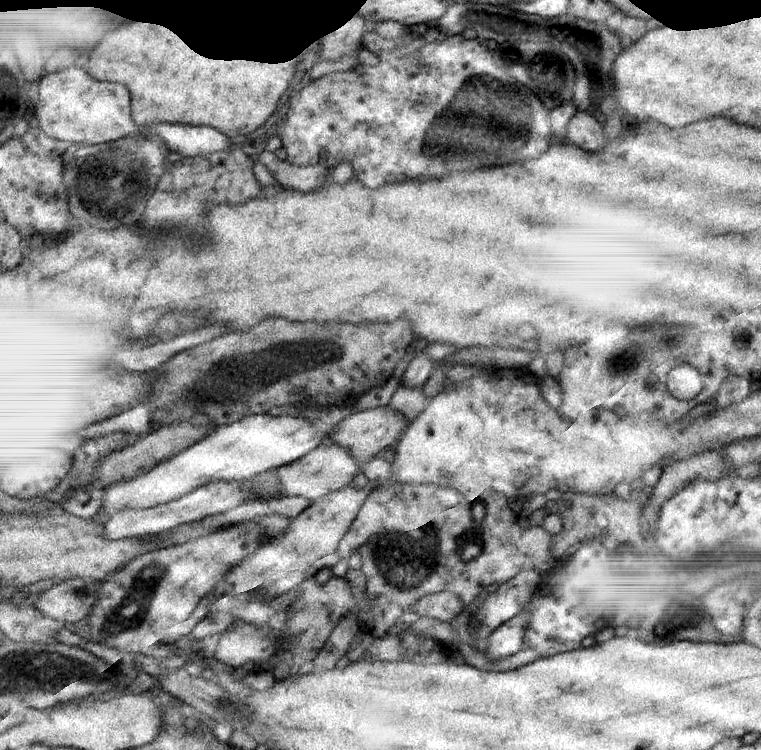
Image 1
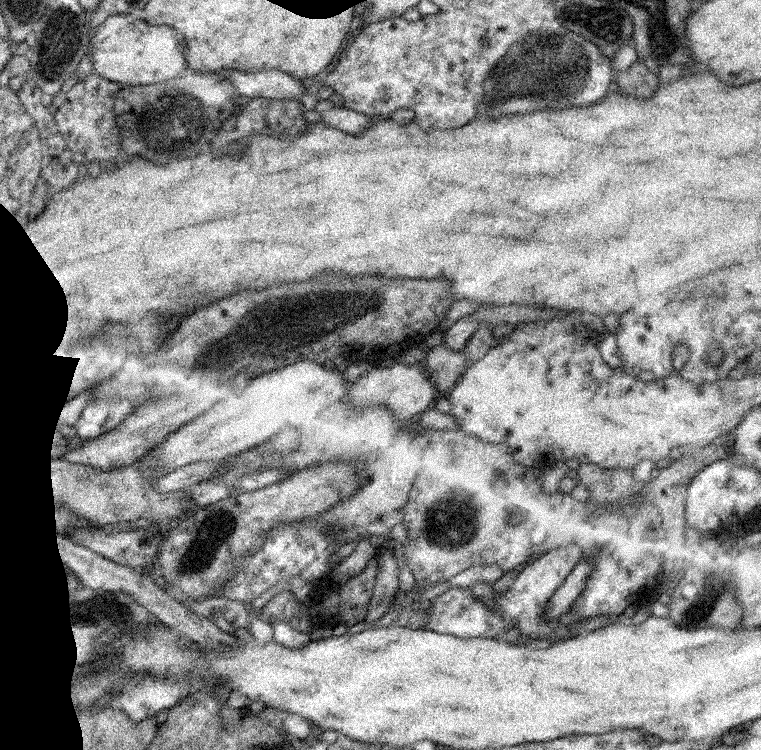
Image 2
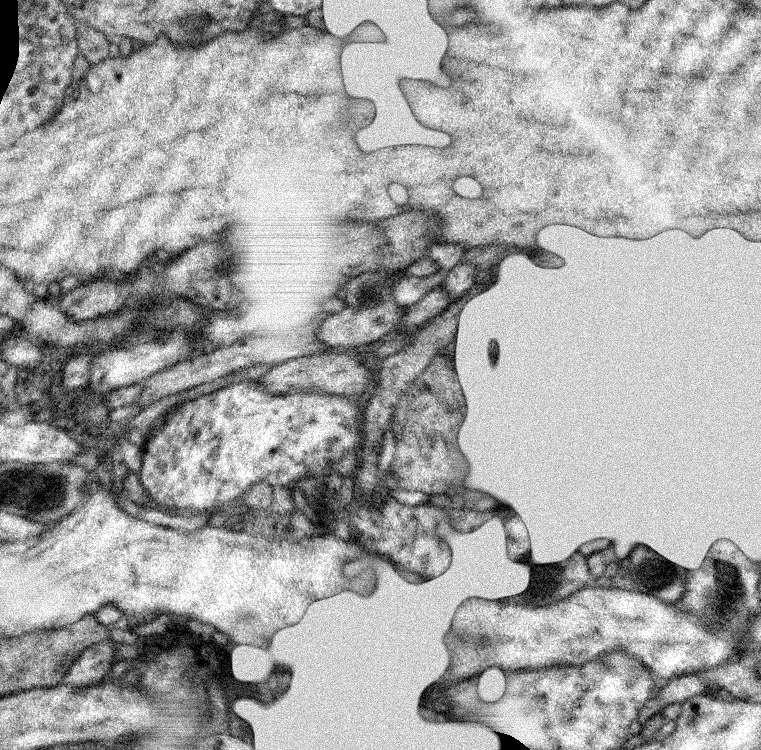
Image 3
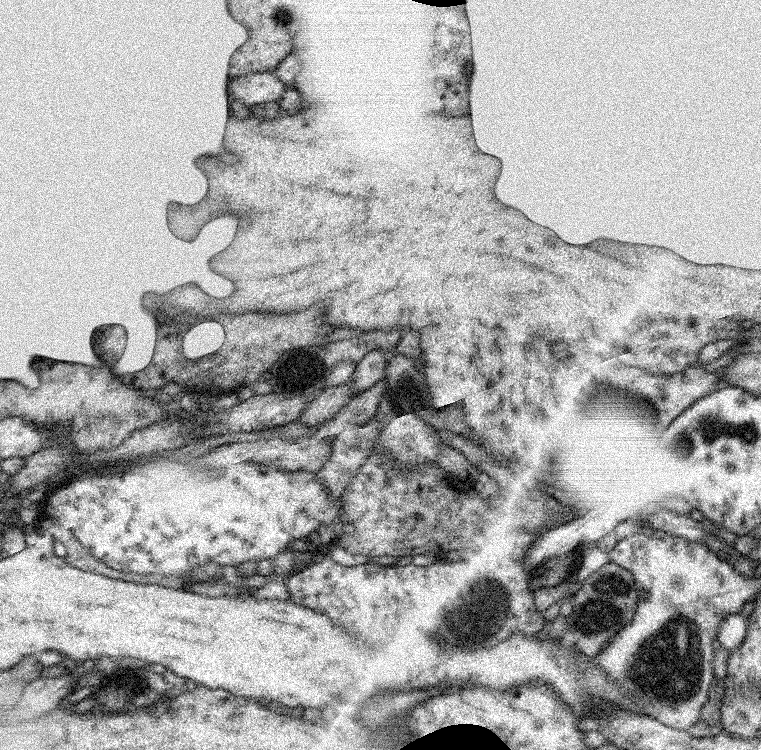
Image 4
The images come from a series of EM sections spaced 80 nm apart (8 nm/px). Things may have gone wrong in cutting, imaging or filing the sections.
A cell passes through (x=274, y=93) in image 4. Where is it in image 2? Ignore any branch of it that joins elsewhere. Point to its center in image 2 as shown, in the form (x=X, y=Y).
(x=275, y=84)

